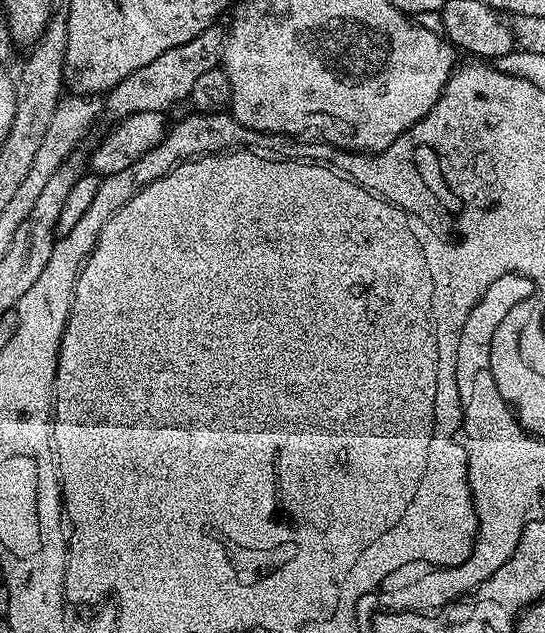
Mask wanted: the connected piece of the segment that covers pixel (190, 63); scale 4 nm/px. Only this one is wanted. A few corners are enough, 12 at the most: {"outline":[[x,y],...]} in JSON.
{"outline":[[220,25],[155,56],[108,91],[107,114],[169,112],[218,69]]}

